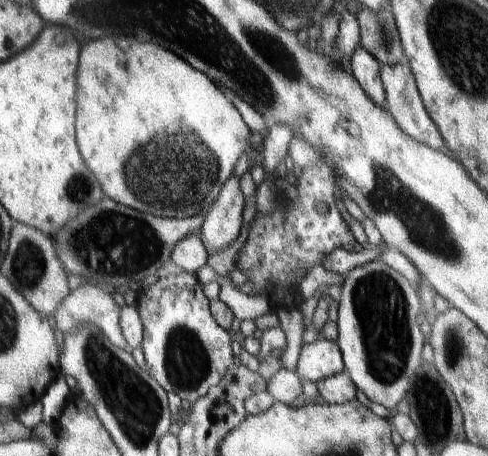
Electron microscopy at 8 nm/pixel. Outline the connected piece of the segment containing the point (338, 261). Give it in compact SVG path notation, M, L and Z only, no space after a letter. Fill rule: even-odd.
M385 241L380 245L367 247L359 252L351 252L346 249L341 249L341 247L337 247L333 249L331 253L323 255L323 261L321 261L321 263L325 270L336 272L345 279L351 269L377 259L379 254L385 251L387 247L388 245Z

